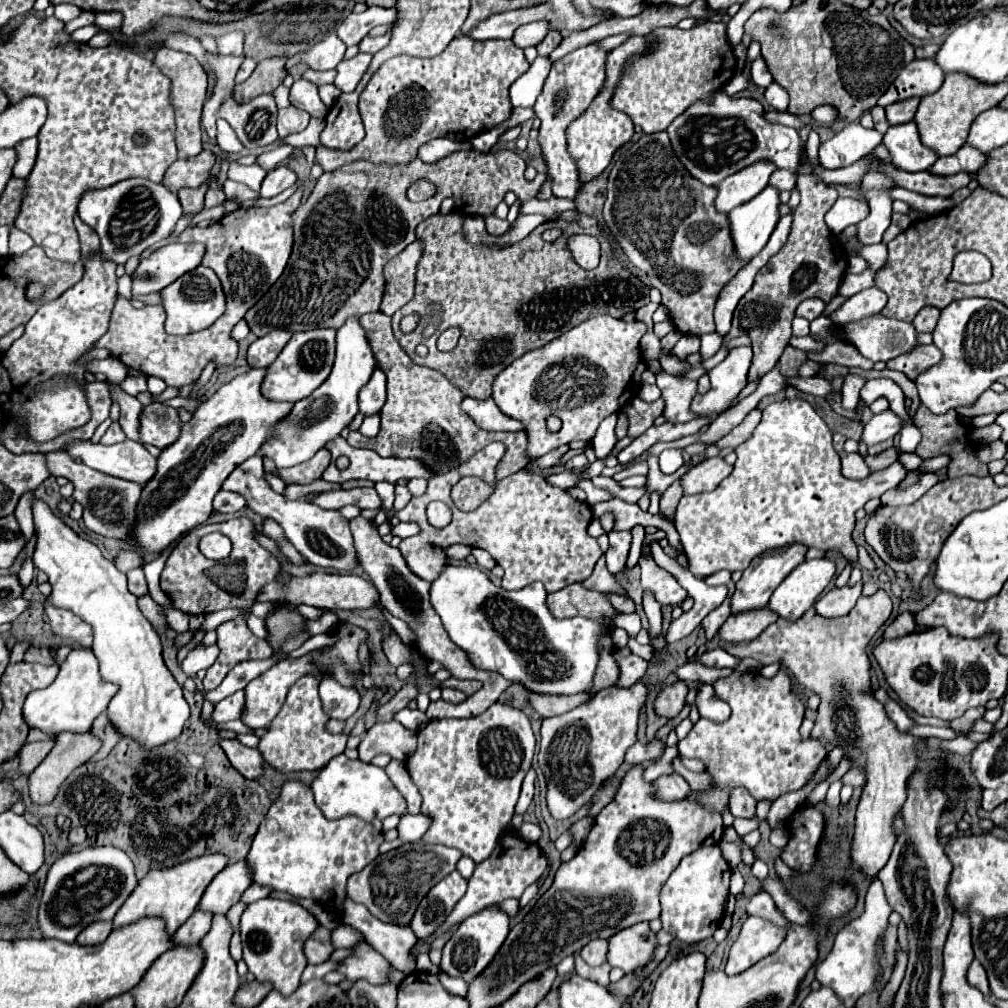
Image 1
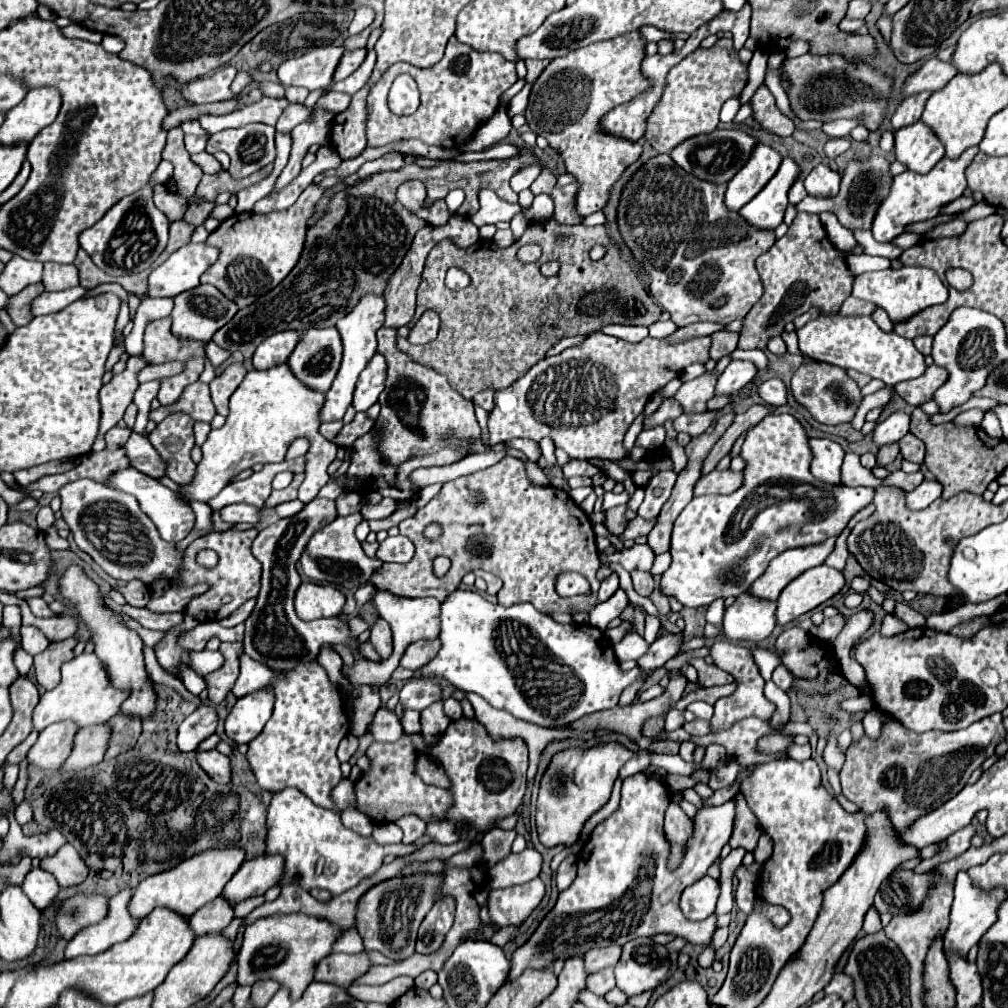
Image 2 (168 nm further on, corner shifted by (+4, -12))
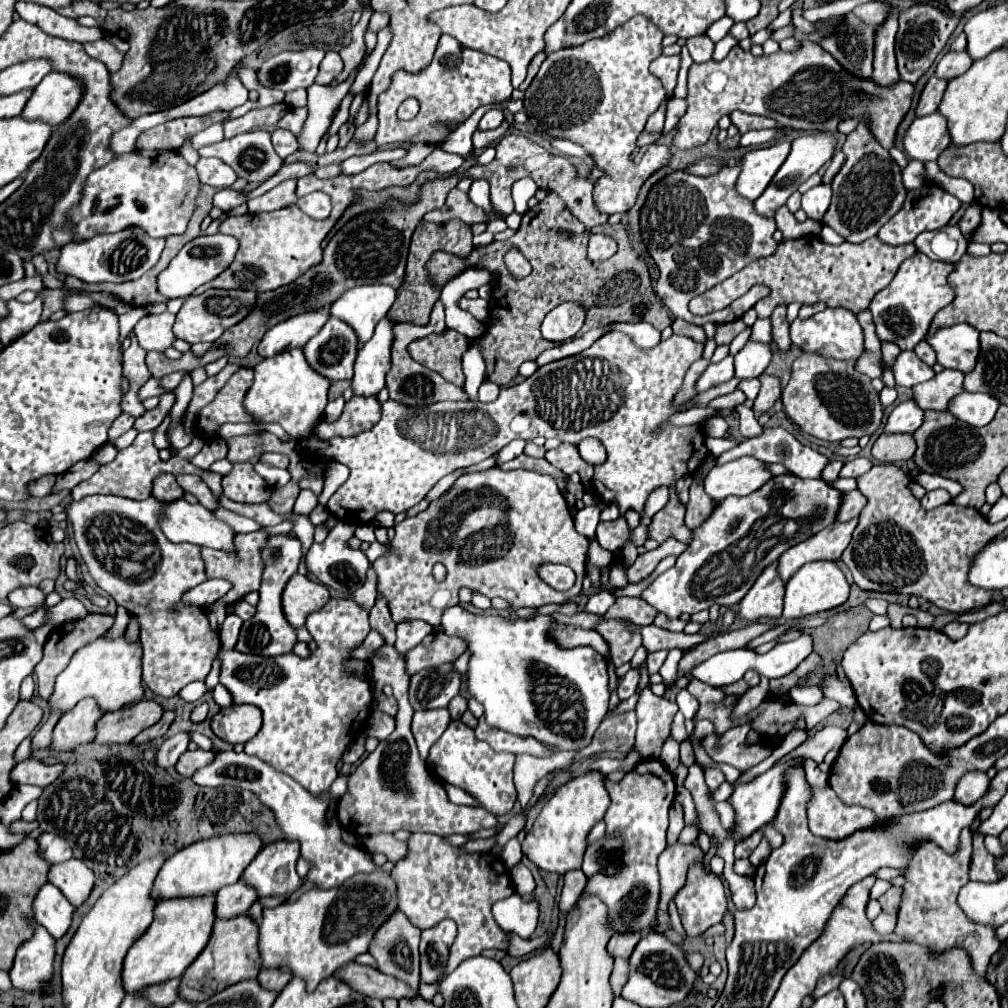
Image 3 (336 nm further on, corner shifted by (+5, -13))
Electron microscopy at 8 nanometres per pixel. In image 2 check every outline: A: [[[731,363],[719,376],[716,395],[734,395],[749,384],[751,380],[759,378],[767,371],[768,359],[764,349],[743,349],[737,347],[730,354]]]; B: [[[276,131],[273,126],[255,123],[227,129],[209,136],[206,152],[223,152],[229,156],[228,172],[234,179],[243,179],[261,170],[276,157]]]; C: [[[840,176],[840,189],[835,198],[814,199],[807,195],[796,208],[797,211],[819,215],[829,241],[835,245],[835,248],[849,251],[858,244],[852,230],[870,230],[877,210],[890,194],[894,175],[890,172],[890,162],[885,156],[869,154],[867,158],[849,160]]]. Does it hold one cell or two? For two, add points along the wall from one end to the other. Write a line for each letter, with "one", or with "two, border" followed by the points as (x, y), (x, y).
A: two, border (731, 359), (748, 359), (760, 374)
B: one
C: two, border (819, 215), (823, 211), (828, 211), (851, 231)

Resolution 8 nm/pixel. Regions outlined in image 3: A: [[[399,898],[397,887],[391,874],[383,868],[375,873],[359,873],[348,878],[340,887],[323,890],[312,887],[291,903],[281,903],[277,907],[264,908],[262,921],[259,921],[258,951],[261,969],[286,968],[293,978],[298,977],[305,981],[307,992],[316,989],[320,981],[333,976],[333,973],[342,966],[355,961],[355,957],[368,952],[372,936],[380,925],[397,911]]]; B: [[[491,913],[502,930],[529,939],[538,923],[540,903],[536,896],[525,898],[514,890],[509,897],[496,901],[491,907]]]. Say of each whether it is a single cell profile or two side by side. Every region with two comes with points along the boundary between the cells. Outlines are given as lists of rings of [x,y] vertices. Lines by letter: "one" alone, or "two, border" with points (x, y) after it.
A: one
B: one

